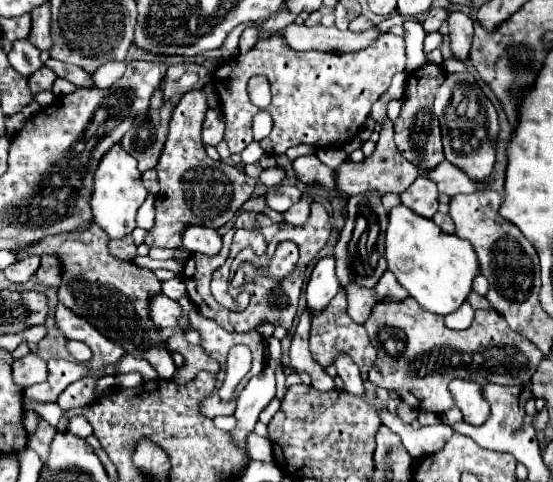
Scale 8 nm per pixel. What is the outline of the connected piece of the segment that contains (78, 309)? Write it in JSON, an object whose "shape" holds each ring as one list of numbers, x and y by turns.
{"shape":[[92,221,84,233,62,233,56,237,44,237,28,249,16,249,20,259,26,255,56,255,62,265,62,283,58,287,58,299,76,315,84,317,104,337,126,349,128,355,146,359,162,379,172,379,176,365,172,351,164,349,164,341,148,317,148,301,152,295,162,293,162,281,150,271,134,265,132,261,120,261,110,253,110,237]]}

